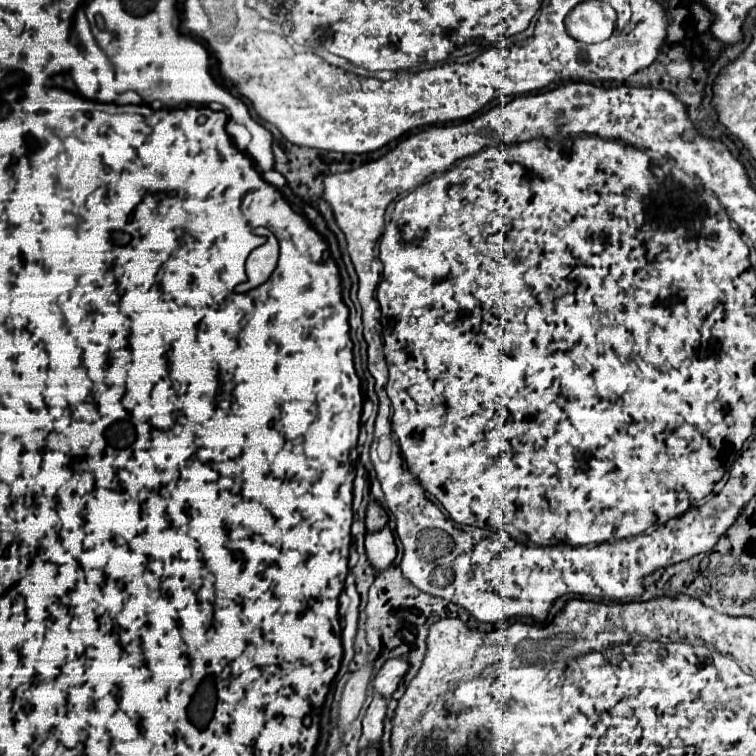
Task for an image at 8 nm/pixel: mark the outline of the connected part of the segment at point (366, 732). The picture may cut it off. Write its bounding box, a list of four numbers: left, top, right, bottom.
[359,694,387,748]

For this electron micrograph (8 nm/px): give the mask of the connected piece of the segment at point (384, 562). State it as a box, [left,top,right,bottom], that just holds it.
[365,526,397,572]

